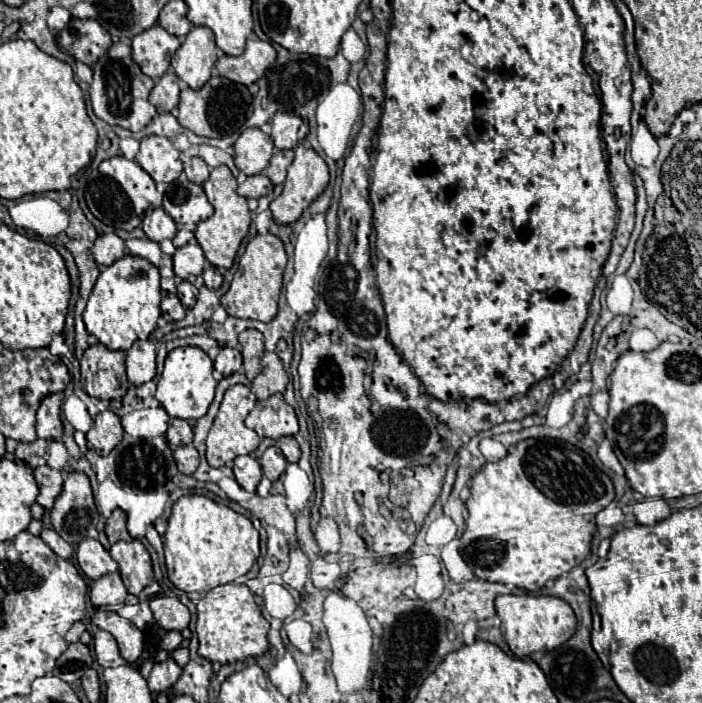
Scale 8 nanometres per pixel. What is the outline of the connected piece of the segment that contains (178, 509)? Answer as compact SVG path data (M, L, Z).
M183 495L173 503L163 543L169 579L187 593L211 591L217 585L231 583L247 575L259 557L259 533L253 523L205 495Z

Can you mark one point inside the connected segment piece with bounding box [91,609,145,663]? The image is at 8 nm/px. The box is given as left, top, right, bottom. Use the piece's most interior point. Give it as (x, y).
(130, 639)

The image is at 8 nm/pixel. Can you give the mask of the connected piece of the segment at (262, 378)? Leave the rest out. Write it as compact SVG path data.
M263 353L261 357L261 373L251 383L251 391L257 395L257 399L267 399L275 393L285 393L287 387L287 373L283 369L283 363L277 353Z

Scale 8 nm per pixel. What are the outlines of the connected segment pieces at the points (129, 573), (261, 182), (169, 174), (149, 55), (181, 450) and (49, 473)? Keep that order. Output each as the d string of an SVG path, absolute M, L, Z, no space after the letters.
M137 539L133 541L117 541L111 549L109 549L111 557L115 553L115 561L119 565L119 573L123 577L123 583L127 585L129 593L139 595L143 587L147 587L149 583L153 583L153 565L151 565L151 557L149 551L145 549L145 545Z
M251 175L251 177L247 177L247 179L239 185L239 189L237 189L237 193L243 195L243 197L247 197L247 199L249 199L249 197L259 199L259 197L271 193L271 191L273 191L273 183L271 183L265 175Z
M159 135L141 139L141 149L135 161L153 177L155 183L171 183L183 171L179 151L167 137Z
M153 25L133 39L133 59L145 75L159 79L169 69L169 61L179 45L181 41L175 35L167 33L161 25Z
M183 445L183 447L177 447L173 451L175 455L175 463L179 467L181 473L187 473L187 475L193 475L195 469L199 467L199 453L193 445Z
M47 465L43 467L37 467L33 471L35 475L35 481L39 485L39 497L37 497L37 503L43 505L45 509L51 509L55 497L61 493L63 489L63 475Z

